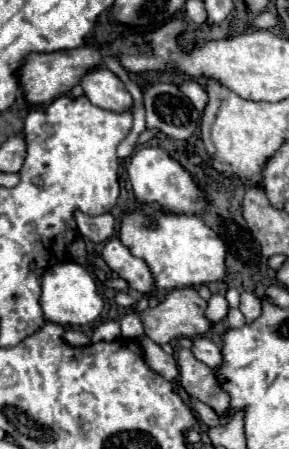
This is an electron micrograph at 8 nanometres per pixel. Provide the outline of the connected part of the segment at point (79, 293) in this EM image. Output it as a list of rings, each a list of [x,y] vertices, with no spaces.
[[[60,262],[48,268],[42,276],[42,294],[40,294],[40,308],[46,322],[54,322],[60,326],[82,326],[98,318],[104,308],[102,298],[96,292],[96,284],[88,270],[74,262]]]

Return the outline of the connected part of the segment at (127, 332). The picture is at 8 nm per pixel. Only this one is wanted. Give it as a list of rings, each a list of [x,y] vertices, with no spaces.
[[[126,314],[122,320],[120,320],[120,326],[122,326],[122,336],[124,338],[138,338],[144,334],[144,328],[142,328],[142,322],[138,320],[138,314]]]

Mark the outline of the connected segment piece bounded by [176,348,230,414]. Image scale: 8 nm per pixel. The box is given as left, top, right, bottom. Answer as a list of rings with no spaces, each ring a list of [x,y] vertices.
[[[188,348],[180,350],[176,358],[178,358],[178,368],[180,368],[182,388],[190,396],[212,406],[216,414],[224,414],[228,410],[230,396],[220,388],[214,372],[204,362],[196,360]]]

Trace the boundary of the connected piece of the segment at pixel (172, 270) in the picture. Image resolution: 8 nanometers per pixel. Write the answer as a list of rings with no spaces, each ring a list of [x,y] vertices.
[[[128,212],[122,218],[122,226],[120,226],[120,234],[118,238],[122,240],[122,244],[132,252],[132,256],[144,260],[154,276],[154,290],[156,292],[164,292],[164,290],[174,290],[174,288],[190,288],[190,286],[200,286],[200,284],[208,284],[208,282],[216,282],[222,280],[226,276],[226,244],[224,240],[212,230],[208,228],[198,216],[186,216],[186,214],[166,214],[160,218],[158,226],[154,230],[146,228],[146,218],[140,212]]]

